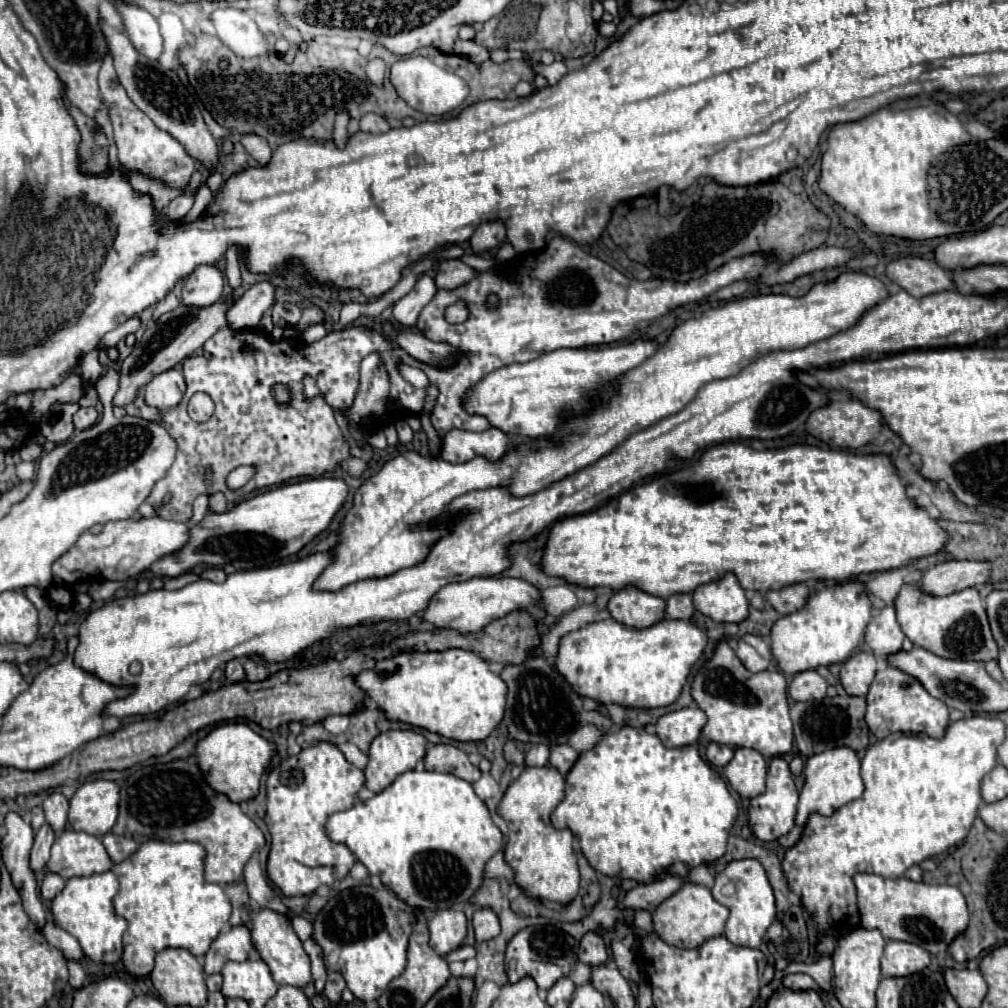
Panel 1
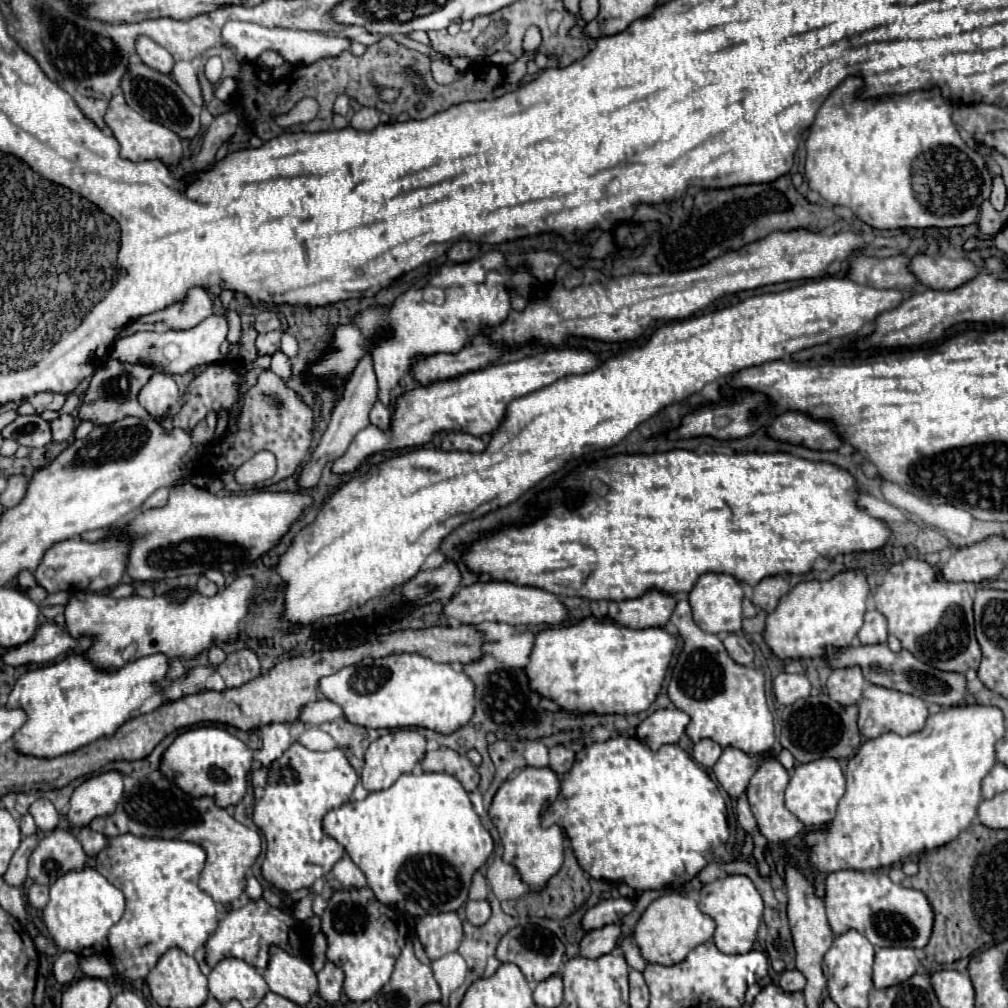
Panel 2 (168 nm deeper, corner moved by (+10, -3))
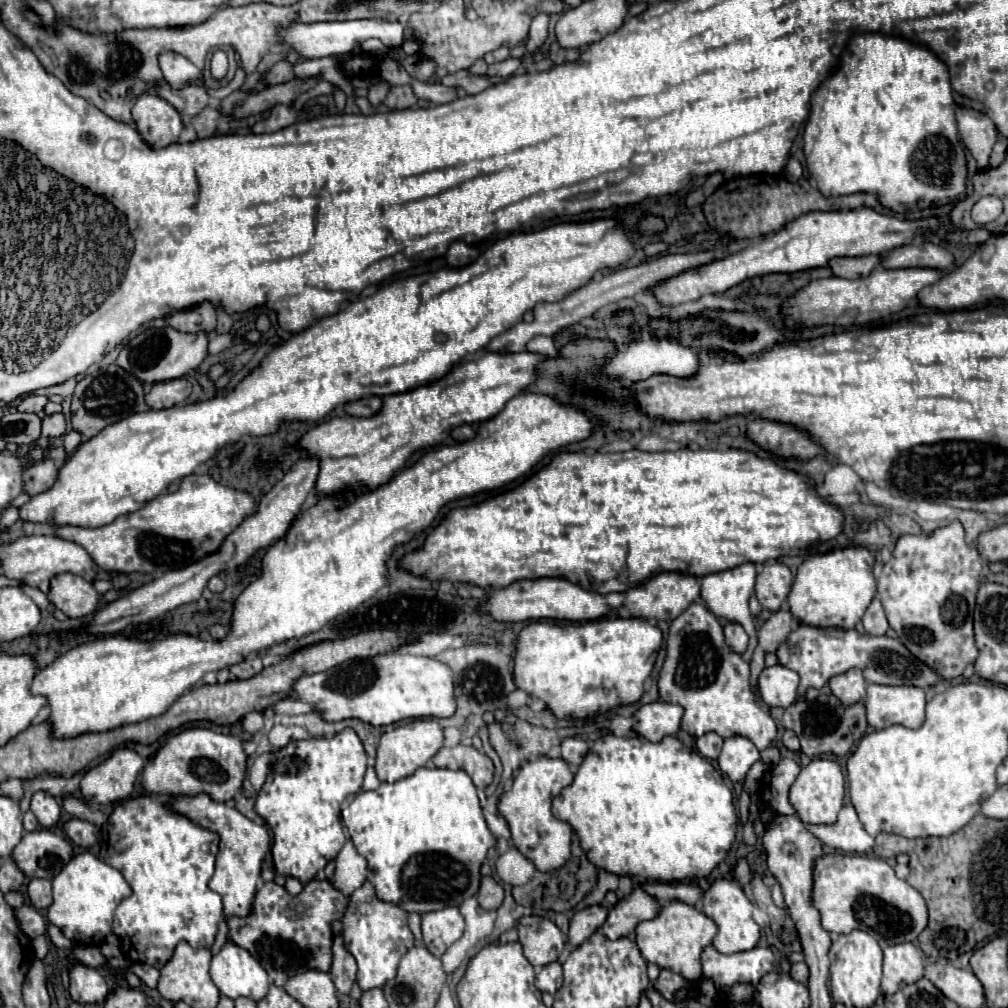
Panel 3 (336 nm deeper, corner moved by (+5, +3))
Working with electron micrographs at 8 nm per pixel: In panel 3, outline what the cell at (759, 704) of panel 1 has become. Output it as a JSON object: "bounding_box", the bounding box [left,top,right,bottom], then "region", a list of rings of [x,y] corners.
{"bounding_box":[658,602,776,750],"region":[[[704,602],[690,604],[678,618],[670,622],[668,636],[666,636],[666,658],[664,666],[658,676],[658,692],[664,702],[680,704],[684,708],[682,716],[682,730],[692,736],[702,736],[706,732],[716,732],[722,738],[730,736],[748,736],[758,750],[766,750],[772,740],[776,738],[776,724],[772,716],[756,702],[756,696],[750,690],[750,664],[742,660],[740,654],[732,652],[724,644],[724,634],[718,618],[706,608]]]}

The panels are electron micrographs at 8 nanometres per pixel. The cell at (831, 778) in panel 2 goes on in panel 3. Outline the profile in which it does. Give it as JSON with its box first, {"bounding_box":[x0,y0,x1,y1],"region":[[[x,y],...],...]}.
{"bounding_box":[790,758,844,824],"region":[[[814,758],[800,770],[794,786],[790,788],[790,802],[796,810],[796,816],[804,824],[834,824],[842,808],[842,800],[844,800],[844,774],[840,766],[830,758]]]}

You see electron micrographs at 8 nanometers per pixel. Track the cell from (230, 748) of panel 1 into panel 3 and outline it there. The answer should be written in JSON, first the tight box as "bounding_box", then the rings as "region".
{"bounding_box":[140,728,246,802],"region":[[[188,728],[168,736],[156,756],[146,762],[140,784],[144,790],[164,794],[168,798],[208,794],[216,802],[226,802],[236,798],[242,790],[244,776],[246,754],[238,738],[208,728]]]}

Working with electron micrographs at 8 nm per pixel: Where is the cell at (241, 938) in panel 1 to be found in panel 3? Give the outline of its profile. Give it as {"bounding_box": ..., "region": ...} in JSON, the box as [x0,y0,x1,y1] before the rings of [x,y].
{"bounding_box":[228,880,348,988],"region":[[[310,880],[298,896],[290,896],[284,886],[266,882],[254,900],[252,914],[246,918],[228,920],[230,940],[236,940],[242,948],[248,948],[264,970],[270,974],[276,986],[284,988],[288,978],[302,972],[328,972],[332,964],[332,922],[338,920],[346,906],[348,896],[332,886],[328,880]]]}

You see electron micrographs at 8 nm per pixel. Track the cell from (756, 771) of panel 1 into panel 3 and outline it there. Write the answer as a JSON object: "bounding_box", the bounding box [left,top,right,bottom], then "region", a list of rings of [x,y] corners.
{"bounding_box":[718,736,760,782],"region":[[[732,736],[724,740],[724,748],[718,756],[718,765],[732,782],[742,782],[756,760],[760,760],[758,748],[746,736]]]}

